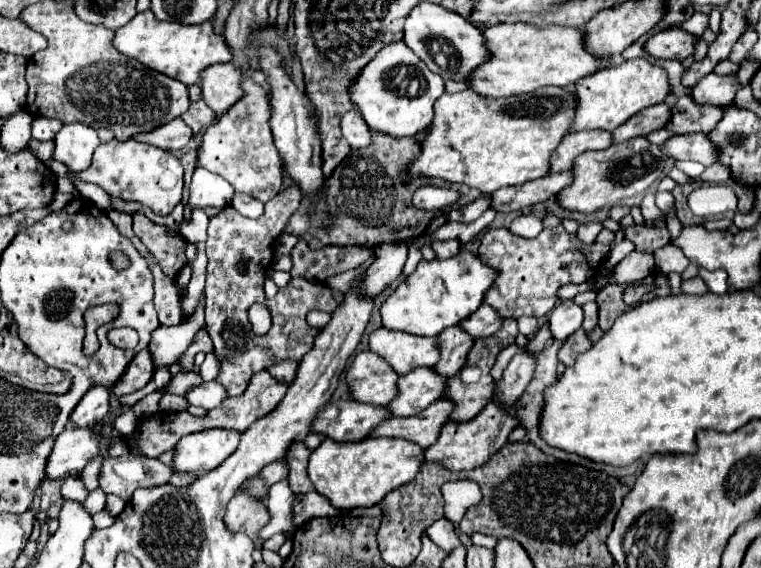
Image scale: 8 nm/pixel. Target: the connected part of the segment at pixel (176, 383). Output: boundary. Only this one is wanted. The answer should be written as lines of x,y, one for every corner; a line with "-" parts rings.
178,373
178,375
174,375
172,383
168,385
168,391
174,395
186,395
188,389
192,389
200,383
202,383
202,377
198,373

